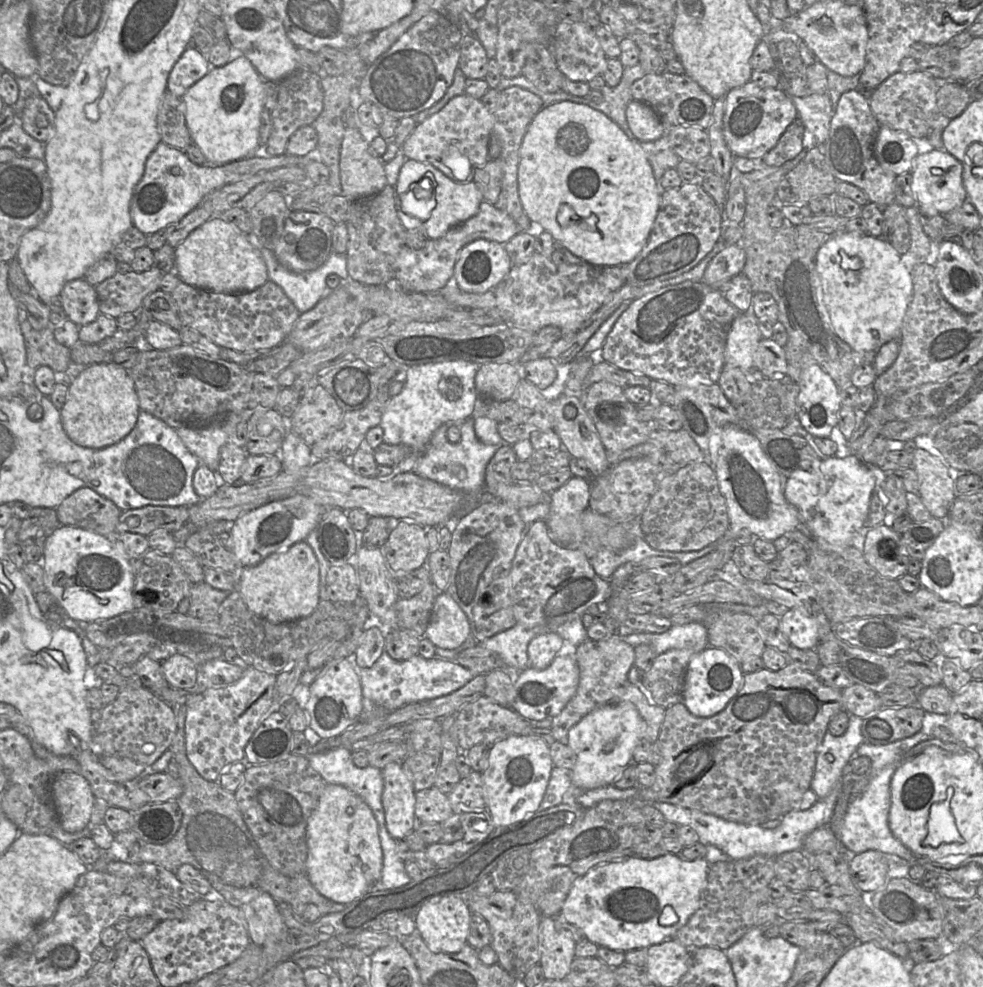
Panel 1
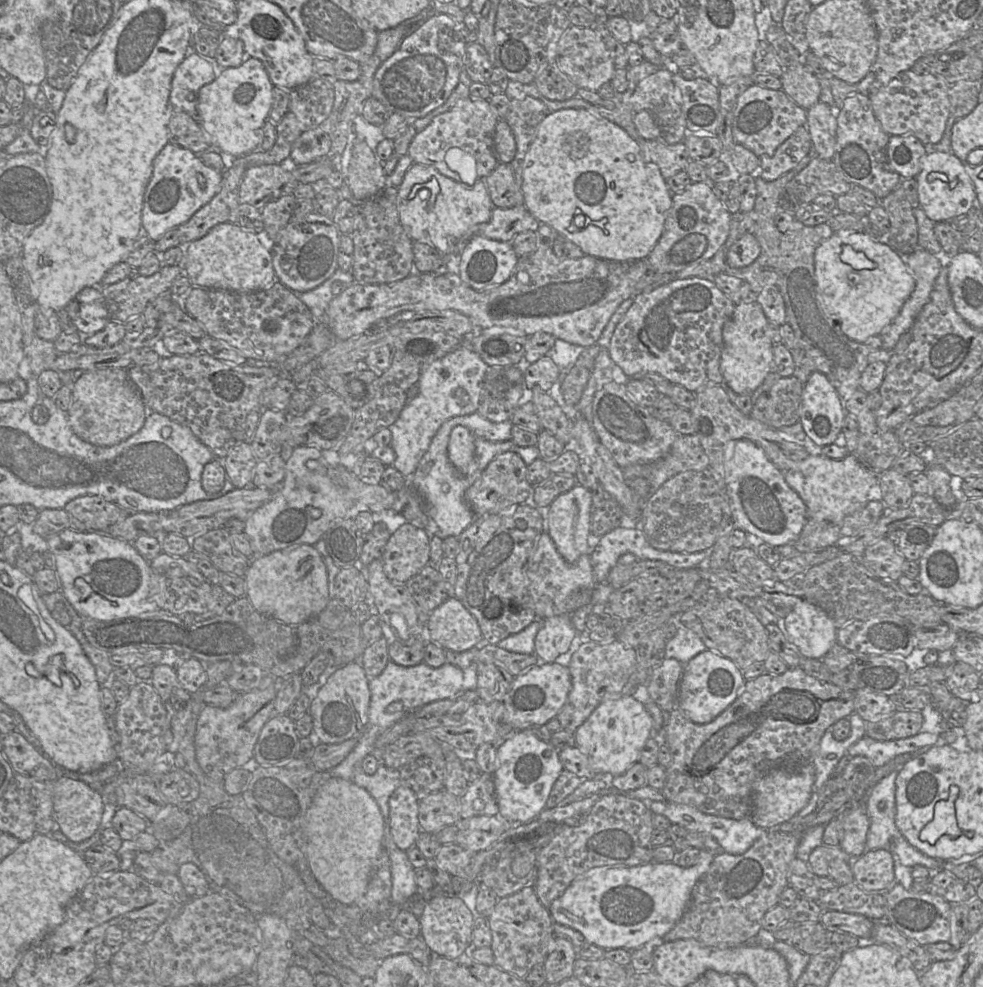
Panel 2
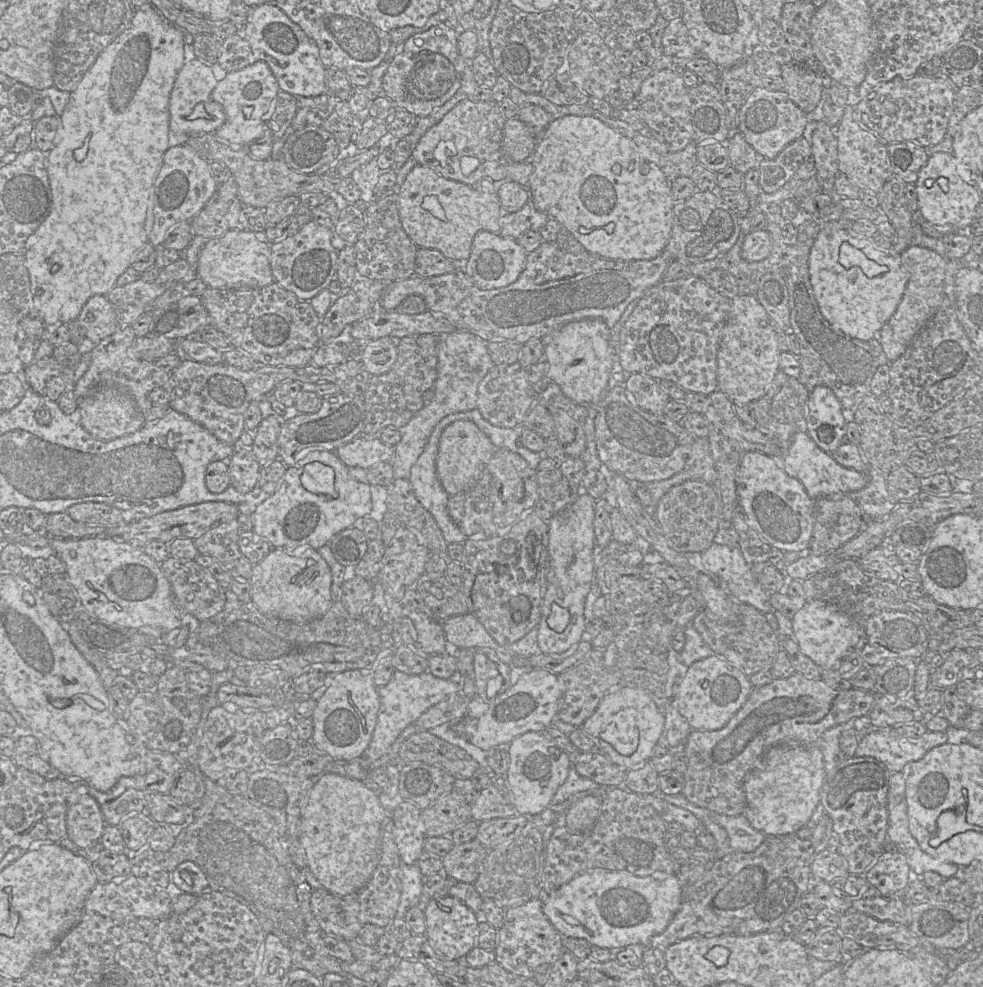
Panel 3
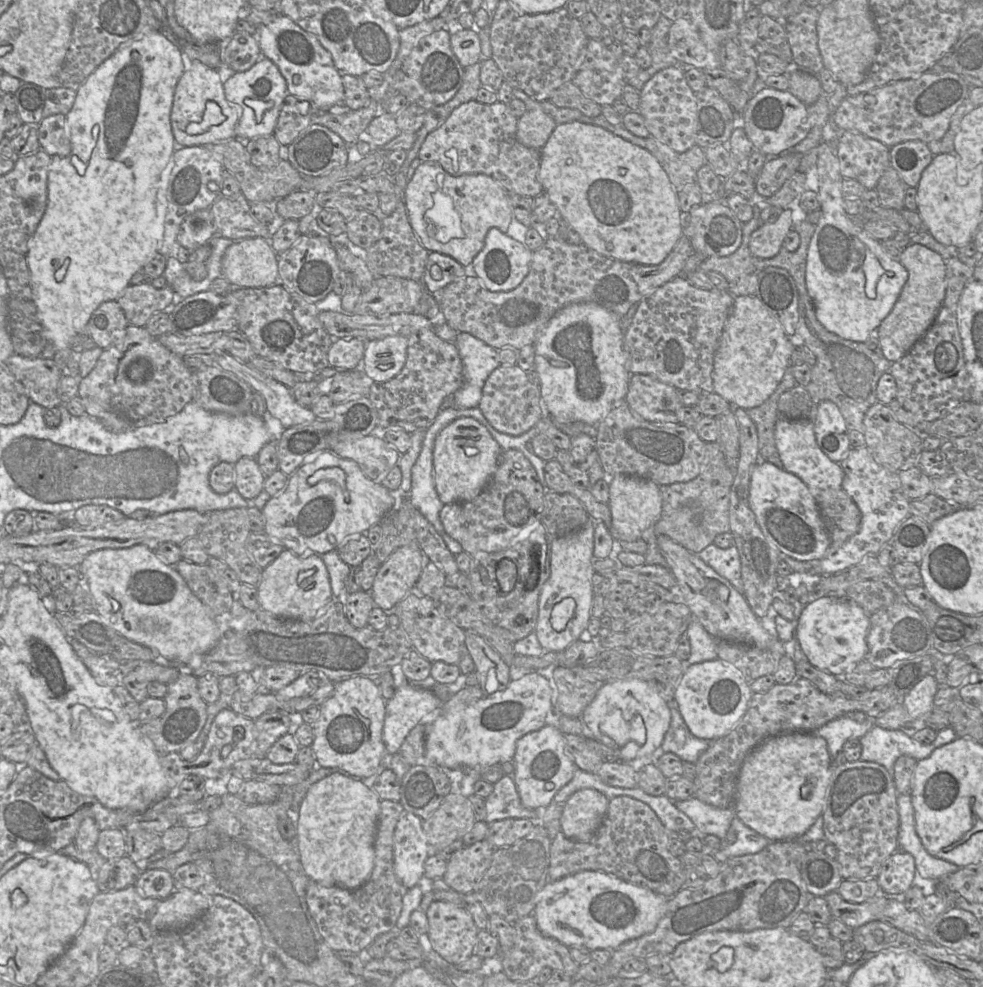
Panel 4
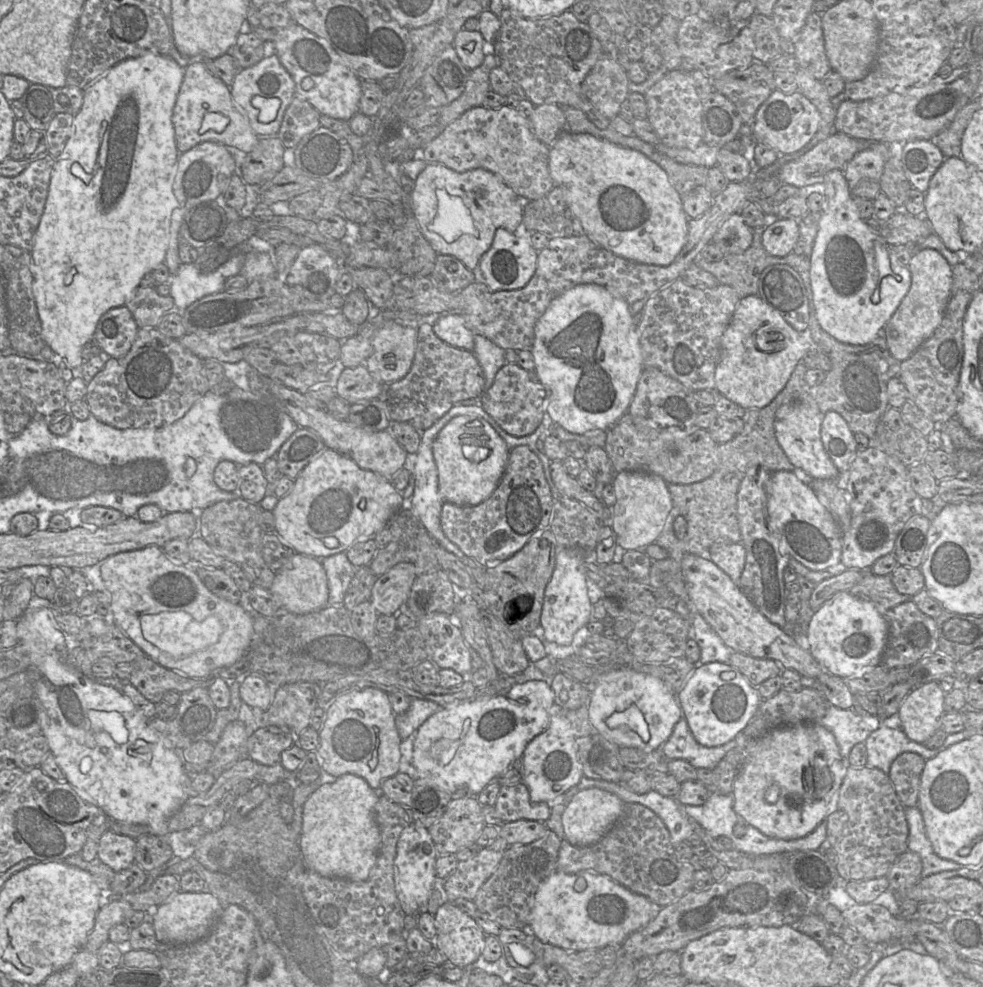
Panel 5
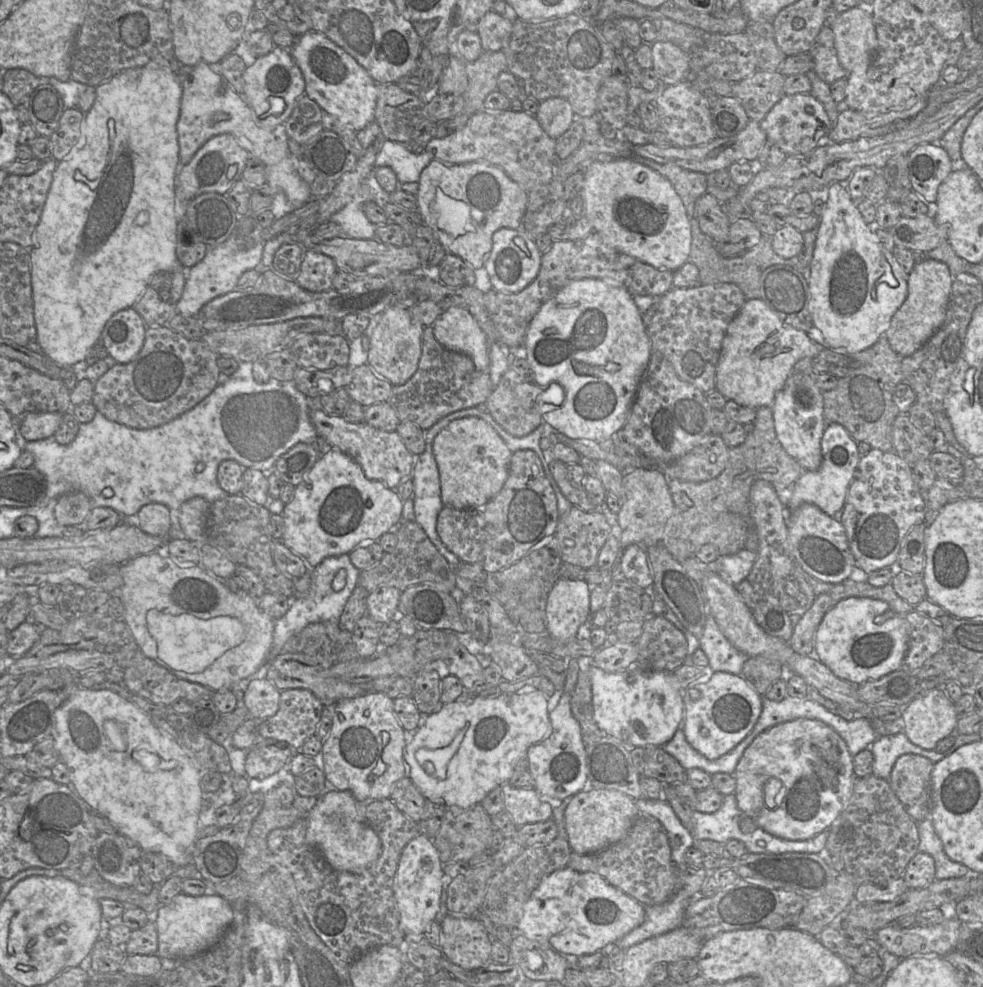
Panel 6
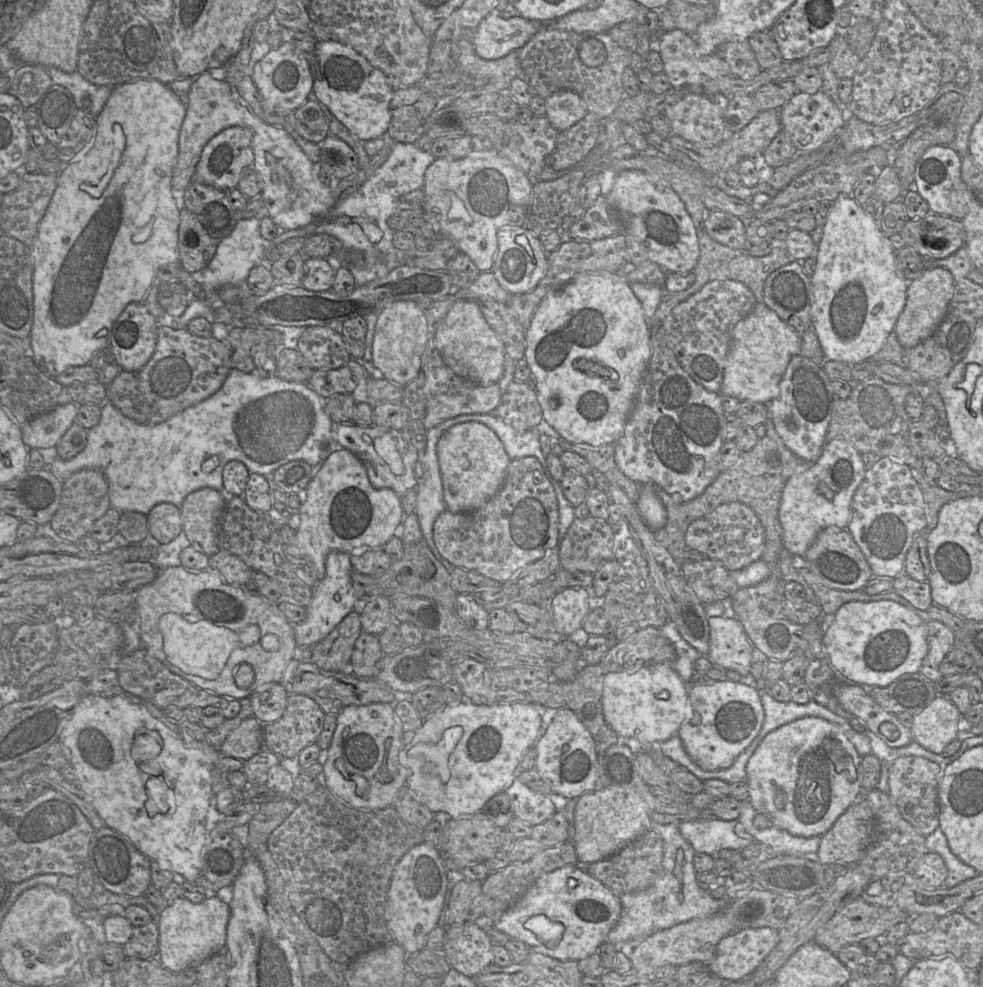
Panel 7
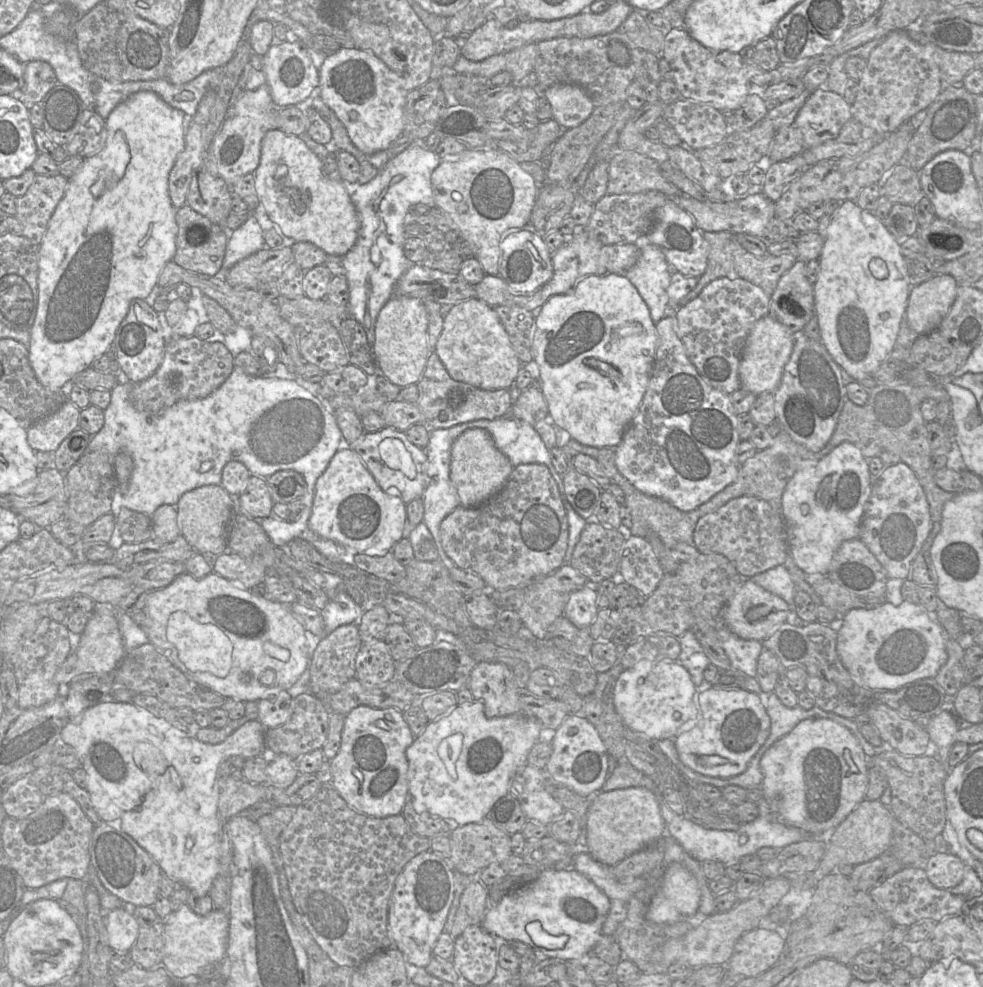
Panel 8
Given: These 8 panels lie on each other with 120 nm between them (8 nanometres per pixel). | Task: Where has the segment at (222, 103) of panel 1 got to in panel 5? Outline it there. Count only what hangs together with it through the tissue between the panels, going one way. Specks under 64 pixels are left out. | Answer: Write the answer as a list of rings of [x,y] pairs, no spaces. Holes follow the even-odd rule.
[[[272,54],[253,66],[241,68],[230,85],[230,92],[255,134],[259,137],[277,136],[285,110],[295,95],[295,83],[277,55]]]

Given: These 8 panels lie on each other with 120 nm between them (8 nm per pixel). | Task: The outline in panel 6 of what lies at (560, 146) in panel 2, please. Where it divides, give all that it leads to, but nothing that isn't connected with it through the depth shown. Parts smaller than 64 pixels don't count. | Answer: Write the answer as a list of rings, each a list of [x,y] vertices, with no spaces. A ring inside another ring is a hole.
[[[628,158],[592,160],[579,171],[584,177],[579,194],[584,202],[584,216],[607,244],[656,269],[675,272],[689,260],[690,220],[667,178]]]

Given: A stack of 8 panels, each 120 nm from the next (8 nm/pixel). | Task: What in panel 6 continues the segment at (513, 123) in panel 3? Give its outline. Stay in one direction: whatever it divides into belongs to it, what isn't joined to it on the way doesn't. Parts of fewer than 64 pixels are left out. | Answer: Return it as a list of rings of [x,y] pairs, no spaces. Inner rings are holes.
[[[561,97],[540,102],[535,117],[542,129],[555,140],[563,135],[576,119],[570,103]]]

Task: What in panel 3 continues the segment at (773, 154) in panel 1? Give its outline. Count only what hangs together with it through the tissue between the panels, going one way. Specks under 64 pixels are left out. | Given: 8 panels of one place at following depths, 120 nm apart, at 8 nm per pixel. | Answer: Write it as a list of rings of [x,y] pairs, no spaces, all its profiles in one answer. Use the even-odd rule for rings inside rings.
[[[802,136],[787,145],[774,159],[758,161],[759,185],[768,194],[784,186],[812,156],[810,143]]]

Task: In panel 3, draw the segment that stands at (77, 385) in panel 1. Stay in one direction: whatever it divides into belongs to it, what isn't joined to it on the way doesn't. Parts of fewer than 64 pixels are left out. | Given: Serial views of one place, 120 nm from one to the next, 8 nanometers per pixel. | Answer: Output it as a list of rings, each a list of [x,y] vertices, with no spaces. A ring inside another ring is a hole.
[[[107,382],[92,385],[87,394],[78,400],[78,409],[83,428],[100,440],[114,440],[134,433],[146,423],[134,399],[116,385]]]

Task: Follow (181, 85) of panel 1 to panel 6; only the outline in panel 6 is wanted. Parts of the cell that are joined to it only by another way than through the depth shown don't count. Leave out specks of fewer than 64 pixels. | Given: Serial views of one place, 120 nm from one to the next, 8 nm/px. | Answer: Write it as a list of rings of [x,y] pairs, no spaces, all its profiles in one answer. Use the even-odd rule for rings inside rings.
[[[199,62],[193,66],[190,75],[182,83],[182,97],[180,105],[179,118],[176,124],[178,145],[179,145],[179,169],[187,164],[197,150],[211,137],[220,134],[231,134],[238,144],[245,149],[250,156],[261,160],[265,166],[266,183],[272,188],[282,192],[287,199],[295,205],[296,209],[301,207],[311,199],[310,185],[306,183],[298,174],[291,160],[287,141],[281,141],[276,138],[271,130],[260,127],[254,120],[254,115],[242,95],[236,93],[230,84],[228,84],[221,74],[214,73],[209,64]]]

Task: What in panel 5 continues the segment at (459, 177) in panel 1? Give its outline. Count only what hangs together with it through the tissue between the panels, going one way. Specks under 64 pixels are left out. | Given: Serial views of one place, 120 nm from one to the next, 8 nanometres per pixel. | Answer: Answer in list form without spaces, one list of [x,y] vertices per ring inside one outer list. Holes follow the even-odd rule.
[[[483,106],[473,107],[448,124],[443,131],[423,148],[423,159],[438,162],[447,168],[462,173],[483,168],[501,178],[524,201],[544,198],[555,186],[549,172],[550,147],[539,141],[533,134],[529,117],[508,106],[497,109]]]

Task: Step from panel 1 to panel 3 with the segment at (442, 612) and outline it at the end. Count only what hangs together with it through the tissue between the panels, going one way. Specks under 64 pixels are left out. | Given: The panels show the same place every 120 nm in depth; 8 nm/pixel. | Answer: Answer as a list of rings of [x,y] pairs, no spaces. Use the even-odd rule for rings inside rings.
[[[472,613],[452,616],[442,622],[450,647],[458,649],[489,648],[508,666],[514,666],[514,655],[499,645]]]

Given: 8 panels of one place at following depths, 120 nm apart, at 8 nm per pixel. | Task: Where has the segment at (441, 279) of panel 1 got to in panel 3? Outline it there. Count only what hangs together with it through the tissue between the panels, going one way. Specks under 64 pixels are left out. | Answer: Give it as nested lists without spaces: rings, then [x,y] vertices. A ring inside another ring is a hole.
[[[530,200],[517,212],[502,214],[499,235],[518,240],[526,231],[539,231],[548,218],[549,216],[538,210]]]

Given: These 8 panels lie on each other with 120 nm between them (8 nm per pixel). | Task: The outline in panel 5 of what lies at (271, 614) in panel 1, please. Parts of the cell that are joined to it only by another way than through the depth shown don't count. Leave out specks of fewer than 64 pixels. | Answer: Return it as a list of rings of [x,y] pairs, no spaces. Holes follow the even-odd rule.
[[[297,552],[276,573],[269,591],[279,603],[281,610],[286,610],[297,615],[317,612],[328,606],[329,589],[327,575],[321,560]]]

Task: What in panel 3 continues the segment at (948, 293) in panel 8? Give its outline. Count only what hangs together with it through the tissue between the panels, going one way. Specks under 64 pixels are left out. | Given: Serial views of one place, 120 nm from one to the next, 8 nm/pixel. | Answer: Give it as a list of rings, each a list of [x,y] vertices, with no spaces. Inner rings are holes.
[[[912,243],[900,254],[900,261],[909,274],[909,281],[894,314],[879,331],[879,341],[890,362],[898,359],[905,352],[915,336],[941,306],[947,258],[932,249]]]

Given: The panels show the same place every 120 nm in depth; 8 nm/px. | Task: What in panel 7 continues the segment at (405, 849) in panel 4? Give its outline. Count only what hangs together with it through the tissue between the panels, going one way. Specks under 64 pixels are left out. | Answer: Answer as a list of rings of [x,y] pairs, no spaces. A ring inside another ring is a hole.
[[[424,841],[412,847],[397,863],[388,890],[385,919],[393,942],[403,947],[406,954],[416,953],[426,947],[429,932],[438,925],[447,890],[446,867],[432,844]]]

